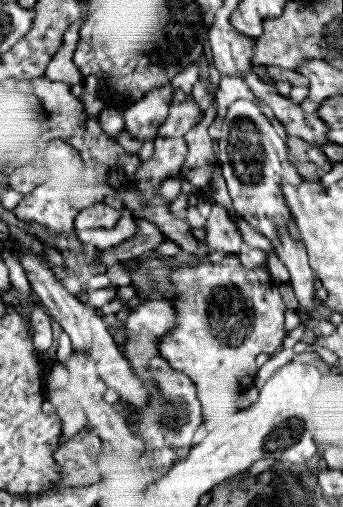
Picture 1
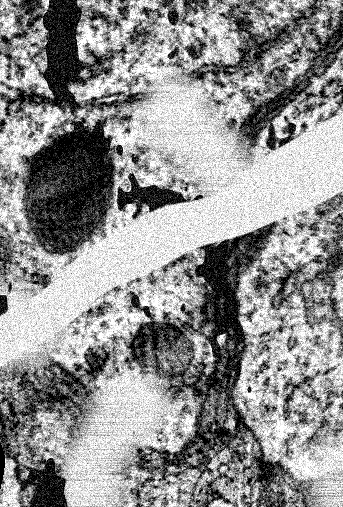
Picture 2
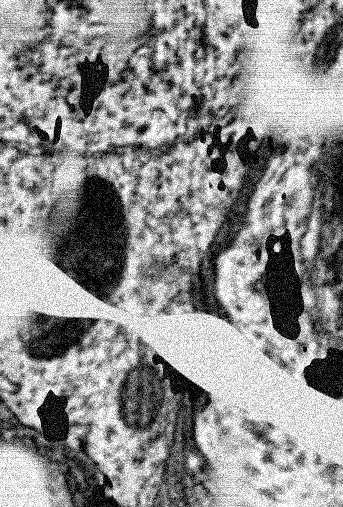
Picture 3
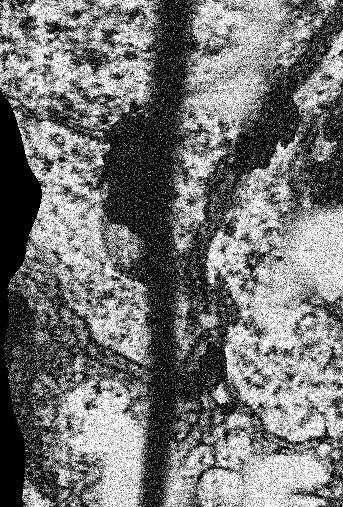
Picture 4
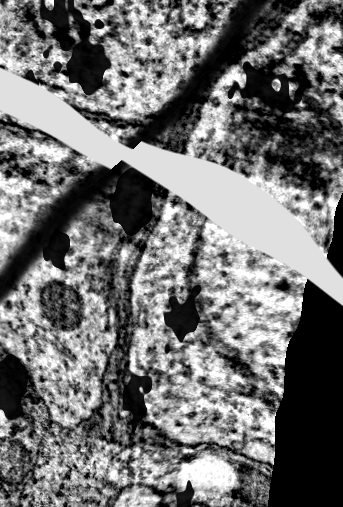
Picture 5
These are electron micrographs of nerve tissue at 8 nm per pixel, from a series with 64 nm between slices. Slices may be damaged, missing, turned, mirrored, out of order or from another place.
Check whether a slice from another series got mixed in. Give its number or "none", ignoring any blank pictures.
1

